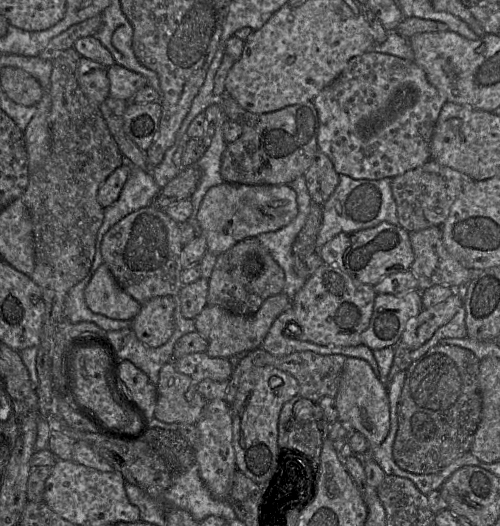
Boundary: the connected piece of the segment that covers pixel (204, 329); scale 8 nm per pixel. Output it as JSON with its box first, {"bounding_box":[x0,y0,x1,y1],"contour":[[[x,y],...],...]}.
{"bounding_box":[195,293,290,358],"contour":[[[285,293],[270,296],[252,315],[237,315],[221,306],[207,304],[195,318],[196,330],[208,340],[207,353],[211,357],[240,358],[247,352],[260,348],[277,317],[290,306]]]}

